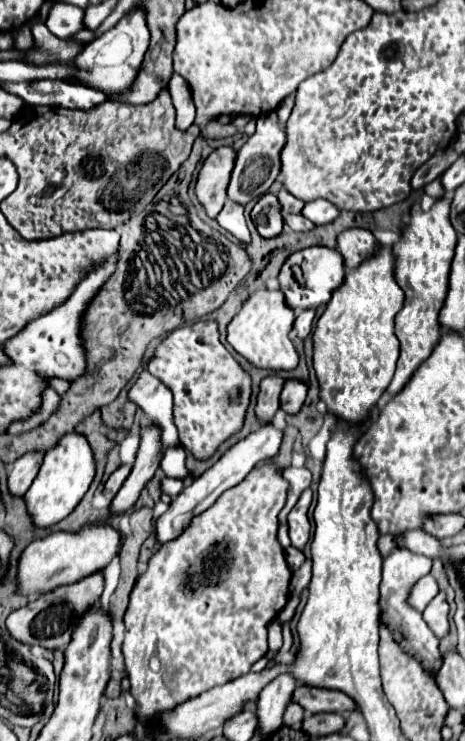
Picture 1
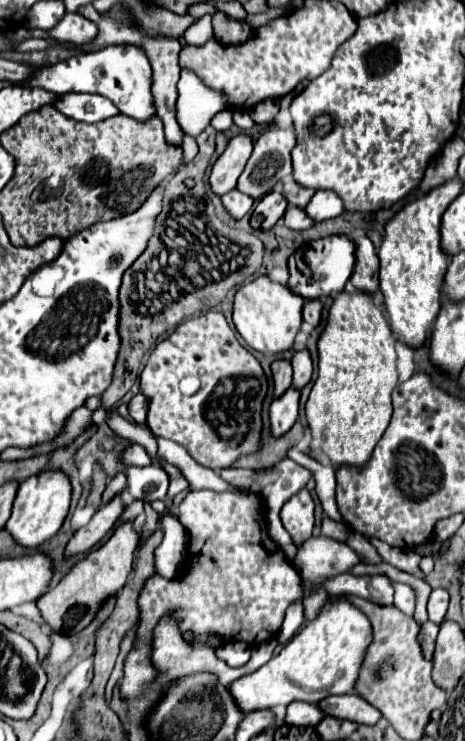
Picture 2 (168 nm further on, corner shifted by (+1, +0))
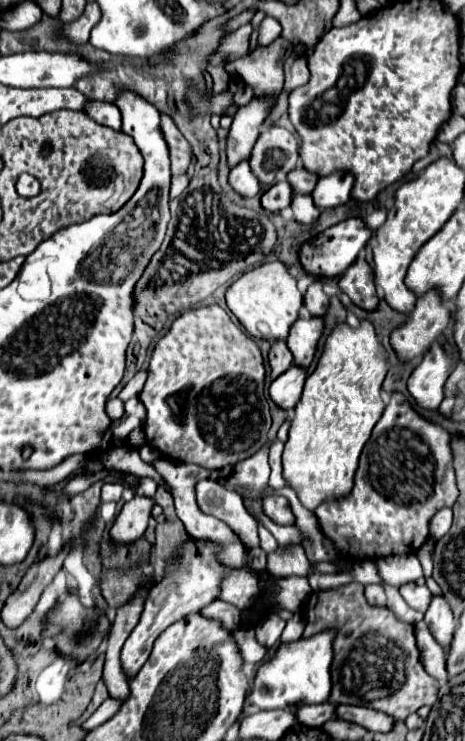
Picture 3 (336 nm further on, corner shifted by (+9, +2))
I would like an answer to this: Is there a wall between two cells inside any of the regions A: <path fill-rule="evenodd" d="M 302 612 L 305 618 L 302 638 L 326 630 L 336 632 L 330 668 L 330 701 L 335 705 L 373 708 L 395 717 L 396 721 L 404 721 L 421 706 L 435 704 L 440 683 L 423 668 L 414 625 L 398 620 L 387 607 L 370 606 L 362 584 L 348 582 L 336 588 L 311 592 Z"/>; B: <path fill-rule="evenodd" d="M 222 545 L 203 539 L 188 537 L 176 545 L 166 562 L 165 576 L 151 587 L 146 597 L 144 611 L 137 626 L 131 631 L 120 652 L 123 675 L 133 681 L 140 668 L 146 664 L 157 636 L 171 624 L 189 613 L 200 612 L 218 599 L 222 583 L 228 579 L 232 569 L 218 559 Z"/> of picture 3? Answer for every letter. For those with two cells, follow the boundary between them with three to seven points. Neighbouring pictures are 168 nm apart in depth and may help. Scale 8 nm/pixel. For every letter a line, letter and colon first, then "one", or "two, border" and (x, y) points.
A: one
B: one

